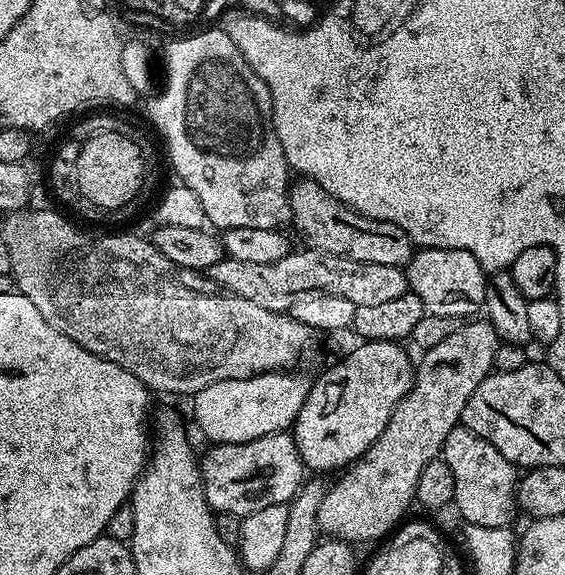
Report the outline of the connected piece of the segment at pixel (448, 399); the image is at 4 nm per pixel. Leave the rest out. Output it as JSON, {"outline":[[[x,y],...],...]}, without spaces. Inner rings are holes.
{"outline":[[[471,318],[460,323],[457,334],[449,334],[449,338],[444,338],[440,344],[426,349],[420,355],[423,357],[417,360],[415,382],[402,402],[393,410],[377,442],[373,442],[373,446],[369,446],[365,455],[338,477],[340,480],[332,488],[330,485],[324,491],[323,501],[317,510],[319,531],[324,537],[348,542],[379,540],[383,535],[386,537],[400,527],[407,507],[416,503],[415,491],[417,478],[421,478],[421,470],[425,470],[425,466],[429,466],[429,462],[436,460],[442,453],[445,438],[449,438],[449,430],[460,427],[465,402],[469,402],[473,390],[477,390],[480,382],[491,375],[500,343],[499,335],[495,333],[490,322],[485,318]]]}

